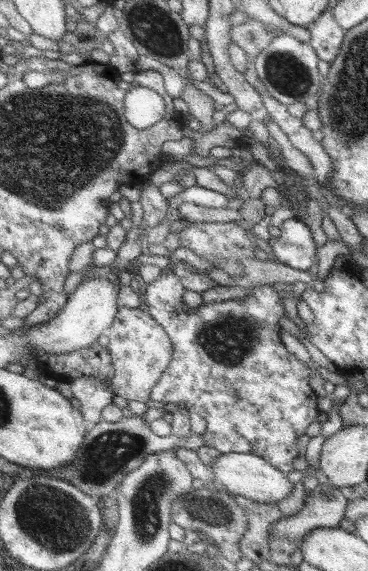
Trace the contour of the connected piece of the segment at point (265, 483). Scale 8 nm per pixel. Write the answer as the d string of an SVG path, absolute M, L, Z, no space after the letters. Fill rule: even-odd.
M222 454L214 459L214 464L209 467L213 479L223 485L231 497L241 497L255 503L275 503L291 496L293 483L287 479L287 474L272 467L265 459L251 454Z

